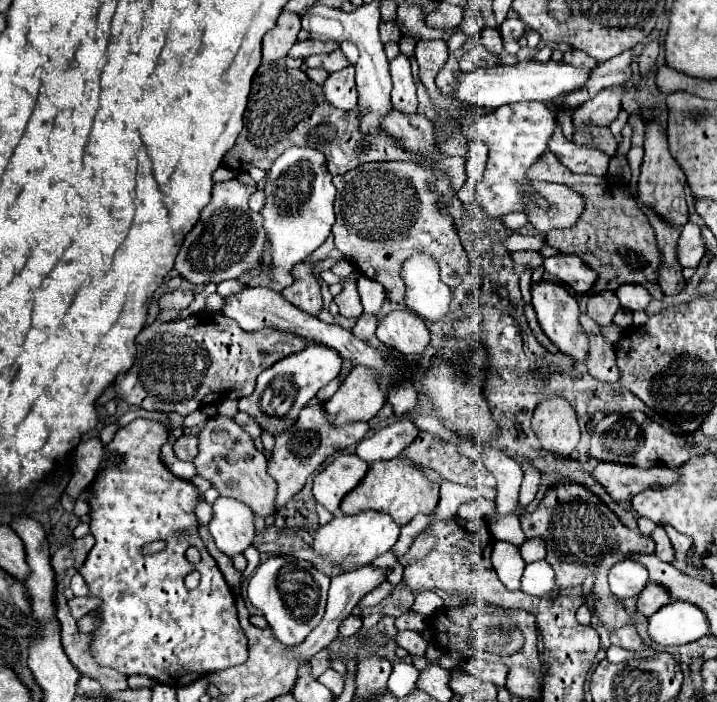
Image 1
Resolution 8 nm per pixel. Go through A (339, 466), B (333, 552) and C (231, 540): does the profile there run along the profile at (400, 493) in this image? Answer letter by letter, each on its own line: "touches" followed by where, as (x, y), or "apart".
A: touches (354, 486)
B: touches (375, 510)
C: apart

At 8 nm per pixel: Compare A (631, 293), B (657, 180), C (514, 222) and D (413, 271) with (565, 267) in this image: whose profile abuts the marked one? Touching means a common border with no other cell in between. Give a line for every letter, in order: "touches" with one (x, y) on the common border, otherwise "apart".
A: apart
B: apart
C: apart
D: apart

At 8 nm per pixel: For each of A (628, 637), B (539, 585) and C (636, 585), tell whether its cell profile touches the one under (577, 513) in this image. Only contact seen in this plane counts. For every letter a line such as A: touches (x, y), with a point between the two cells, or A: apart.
A: touches (621, 627)
B: touches (553, 571)
C: touches (609, 573)

